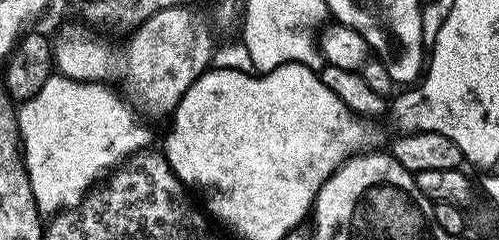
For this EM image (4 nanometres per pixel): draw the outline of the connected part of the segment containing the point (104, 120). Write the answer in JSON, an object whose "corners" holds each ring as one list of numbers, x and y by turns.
{"corners":[[52,76,33,99,19,107,24,167,41,215,52,216,79,204,101,175,149,145,147,128,132,116,129,105,106,87,104,82,75,82,72,78]]}

